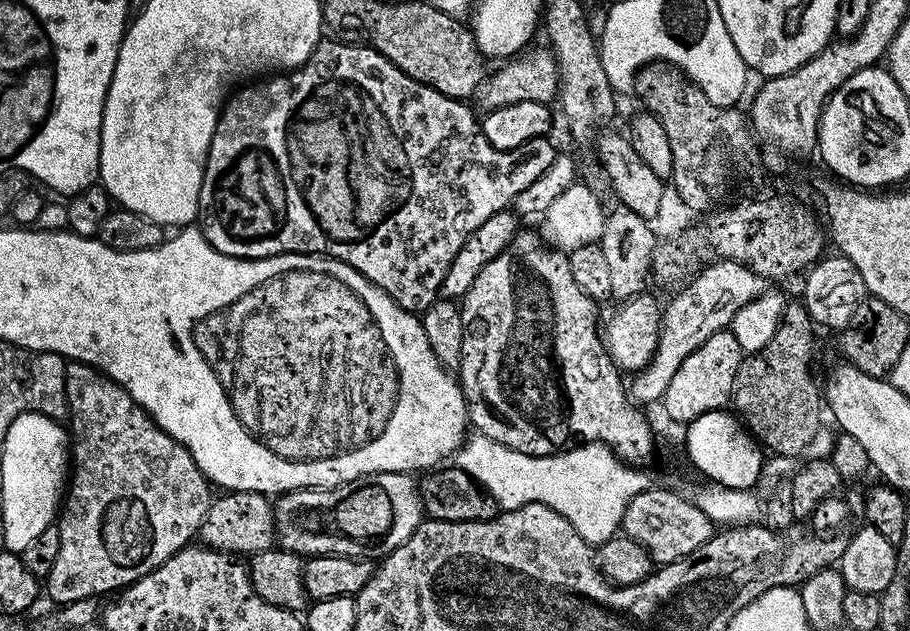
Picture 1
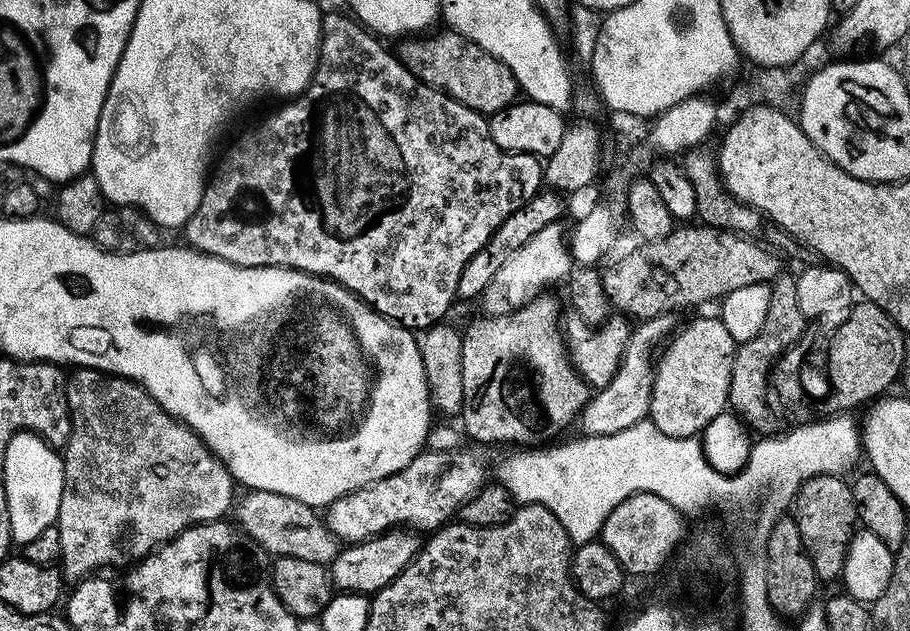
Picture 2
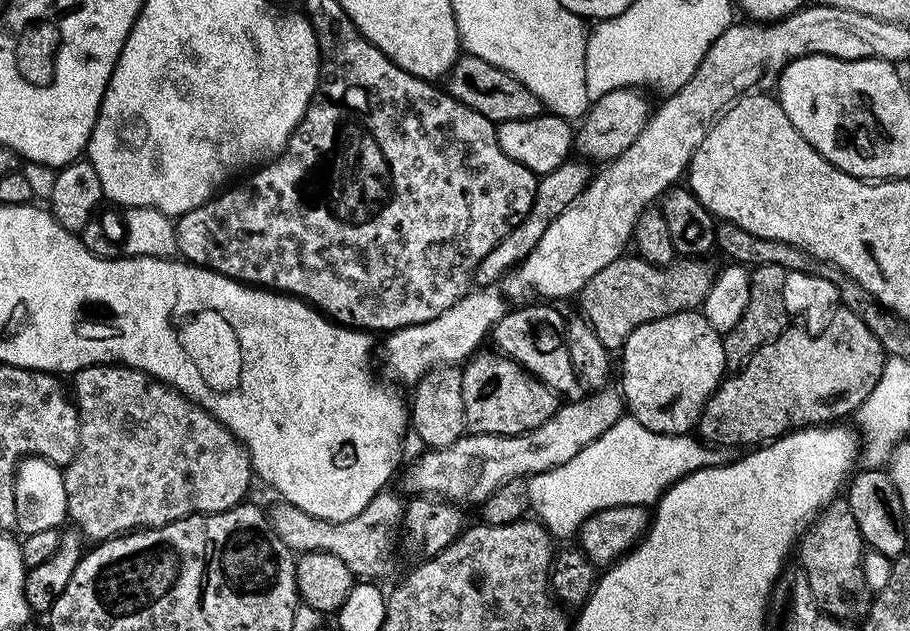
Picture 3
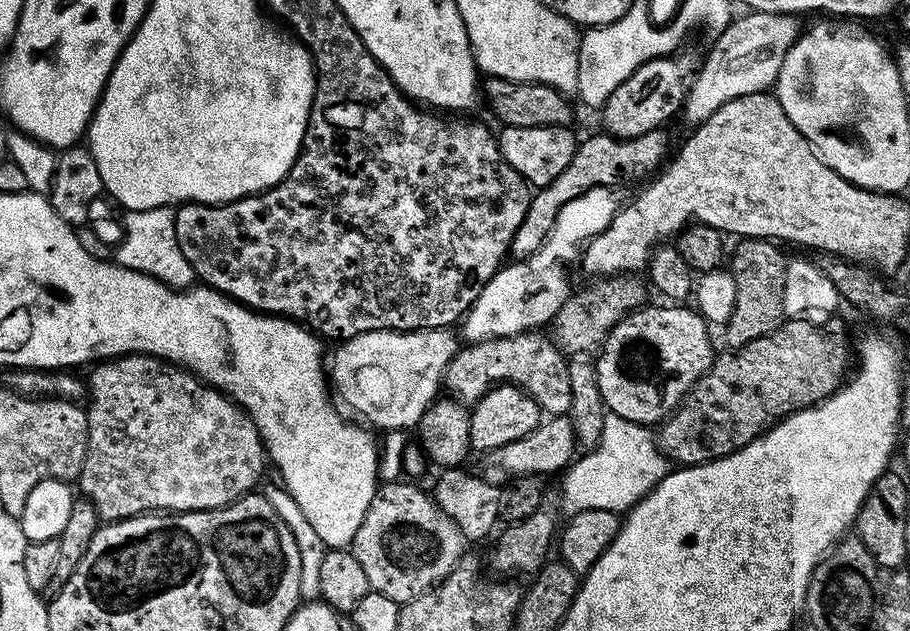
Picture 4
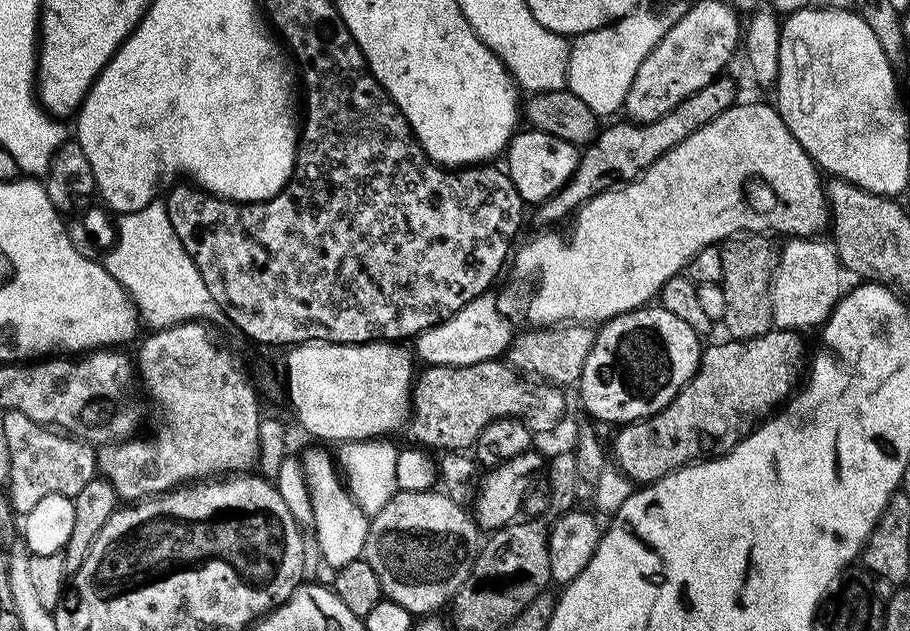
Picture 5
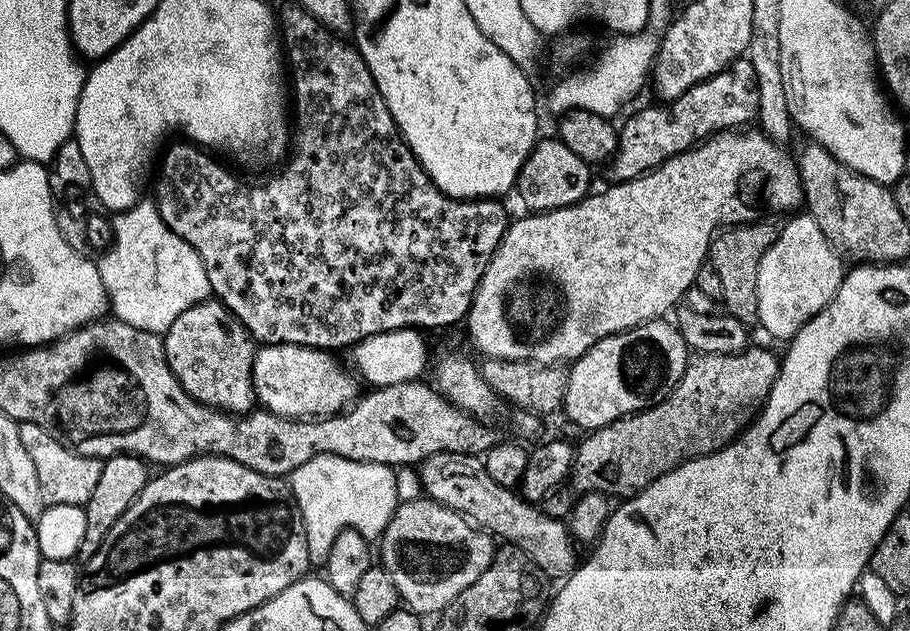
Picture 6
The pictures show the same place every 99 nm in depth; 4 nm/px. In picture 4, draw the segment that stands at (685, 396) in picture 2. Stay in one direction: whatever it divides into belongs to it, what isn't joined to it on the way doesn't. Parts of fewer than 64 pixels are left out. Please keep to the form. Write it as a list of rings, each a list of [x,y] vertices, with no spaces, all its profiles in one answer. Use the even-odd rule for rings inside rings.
[[[641,306],[618,321],[594,363],[607,411],[641,426],[656,426],[680,407],[680,401],[712,364],[714,351],[708,337],[710,324],[698,311],[684,308],[688,306],[648,307]]]

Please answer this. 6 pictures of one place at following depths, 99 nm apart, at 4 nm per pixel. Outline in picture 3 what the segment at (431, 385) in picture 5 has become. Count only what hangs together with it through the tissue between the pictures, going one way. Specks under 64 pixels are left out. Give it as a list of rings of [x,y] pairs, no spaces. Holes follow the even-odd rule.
[[[536,302],[540,304],[528,304],[525,308],[516,308],[505,311],[501,320],[495,324],[490,333],[490,344],[501,356],[508,356],[514,362],[518,362],[527,369],[532,376],[537,376],[547,388],[559,394],[565,401],[578,400],[582,395],[582,385],[572,371],[572,362],[568,353],[568,341],[566,339],[566,316],[560,313],[559,307],[548,302]]]

